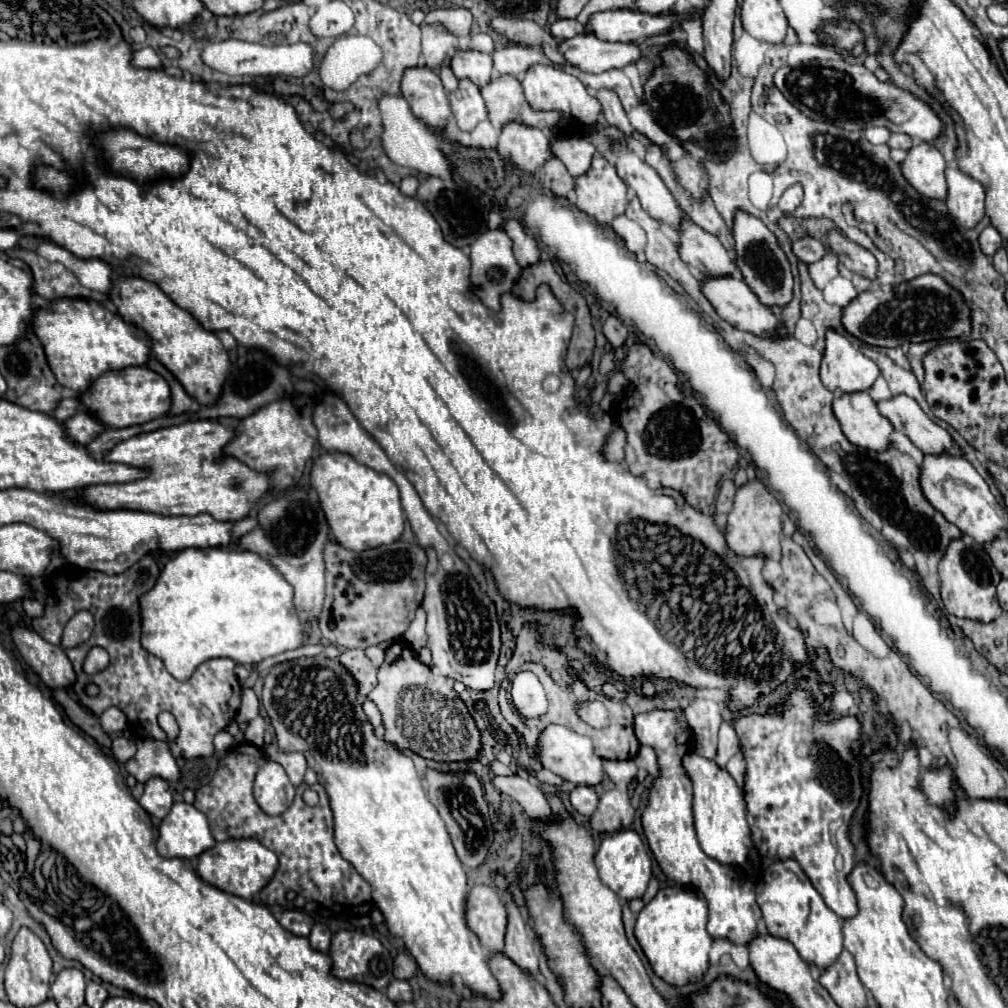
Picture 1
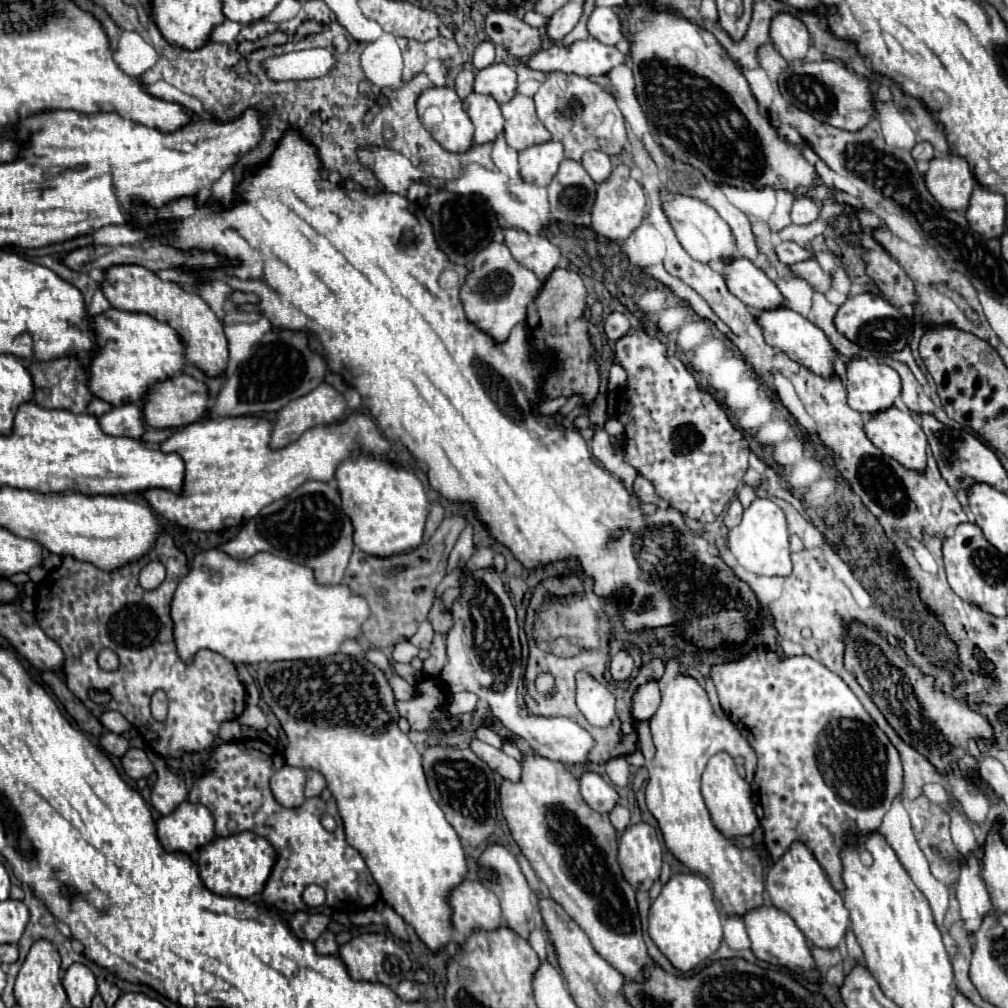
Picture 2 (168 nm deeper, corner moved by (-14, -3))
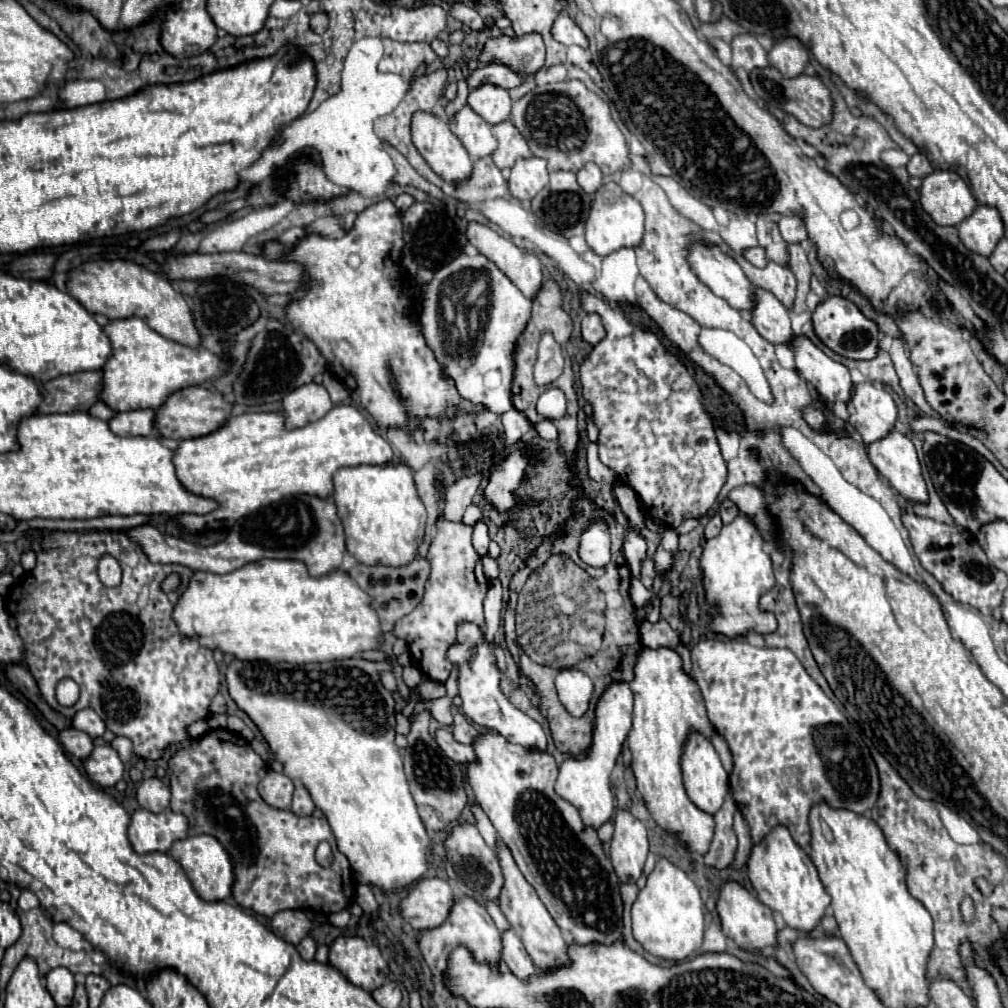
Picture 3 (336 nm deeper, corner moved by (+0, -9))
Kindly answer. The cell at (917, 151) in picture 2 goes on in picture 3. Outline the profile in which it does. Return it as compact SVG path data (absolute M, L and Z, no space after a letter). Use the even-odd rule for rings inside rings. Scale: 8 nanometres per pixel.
M915 153L915 155L909 159L909 163L907 163L907 171L909 171L911 177L923 179L923 177L927 177L929 173L933 173L933 167L931 167L929 159L927 159L923 153Z

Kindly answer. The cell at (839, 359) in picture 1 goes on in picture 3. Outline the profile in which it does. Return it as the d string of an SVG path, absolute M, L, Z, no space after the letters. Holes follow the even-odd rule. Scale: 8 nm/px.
M871 381L857 383L851 401L847 403L849 423L869 445L887 437L895 429L897 405L889 391L877 389Z

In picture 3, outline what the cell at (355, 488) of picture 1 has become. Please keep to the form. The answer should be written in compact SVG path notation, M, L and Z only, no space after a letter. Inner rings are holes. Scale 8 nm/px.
M407 465L343 467L333 475L337 515L345 527L347 551L363 565L409 565L425 537L427 511L417 495L413 471Z

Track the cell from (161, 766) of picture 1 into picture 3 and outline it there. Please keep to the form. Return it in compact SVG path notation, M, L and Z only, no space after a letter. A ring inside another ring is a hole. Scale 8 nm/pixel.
M97 745L93 753L83 759L83 769L87 777L101 787L113 787L125 771L117 751L111 745Z

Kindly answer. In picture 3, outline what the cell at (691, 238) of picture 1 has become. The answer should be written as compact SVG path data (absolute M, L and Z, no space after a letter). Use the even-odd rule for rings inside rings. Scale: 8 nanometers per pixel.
M757 289L755 291L757 305L753 309L753 325L773 345L789 345L793 341L795 333L791 329L789 309L783 307L783 303L771 295L769 291Z

